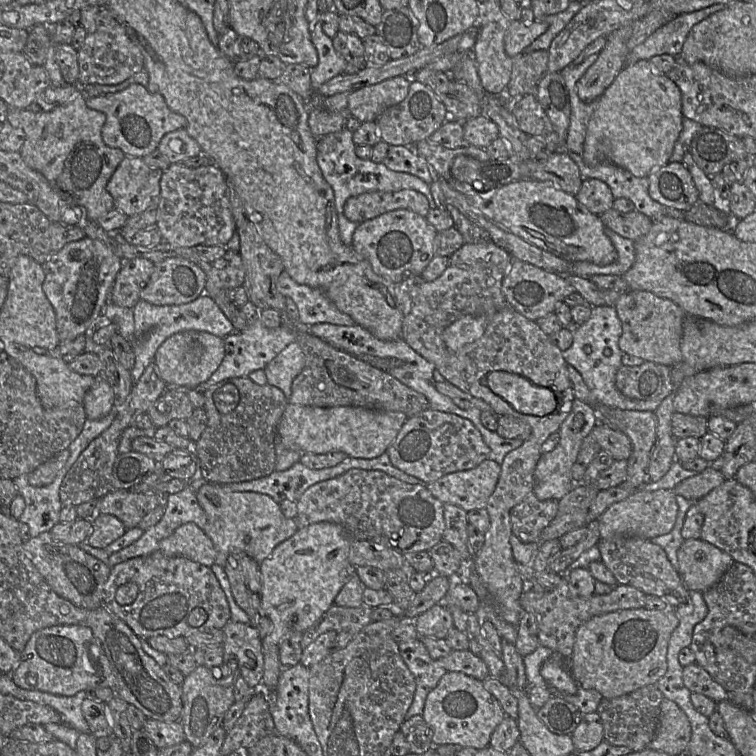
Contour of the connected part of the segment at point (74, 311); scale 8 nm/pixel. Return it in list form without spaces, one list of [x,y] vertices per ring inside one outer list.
[[[85,237],[52,253],[42,266],[45,272],[43,291],[54,308],[60,342],[85,334],[104,316],[122,259],[105,243]]]

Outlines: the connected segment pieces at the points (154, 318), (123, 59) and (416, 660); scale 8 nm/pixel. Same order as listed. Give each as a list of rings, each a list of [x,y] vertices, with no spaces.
[[[206,293],[192,302],[181,305],[157,306],[140,299],[132,310],[134,340],[131,342],[131,346],[135,355],[135,364],[130,370],[130,374],[134,384],[139,380],[145,369],[153,364],[159,346],[173,334],[193,330],[208,332],[224,339],[231,333],[236,332],[217,303]]]
[[[102,7],[96,17],[95,31],[87,33],[78,53],[78,83],[82,85],[115,85],[144,69],[143,56],[124,27],[111,12]]]
[[[421,638],[397,643],[403,661],[415,678],[415,694],[413,702],[406,714],[406,718],[422,716],[425,701],[439,683],[440,679],[448,672],[438,660],[433,659]]]

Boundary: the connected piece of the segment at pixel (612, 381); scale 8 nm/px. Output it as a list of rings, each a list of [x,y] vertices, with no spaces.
[[[592,307],[590,318],[573,329],[573,343],[570,348],[562,351],[566,362],[574,367],[582,376],[593,401],[621,410],[652,411],[658,408],[661,402],[674,392],[672,369],[670,366],[657,364],[663,376],[663,388],[660,394],[649,400],[637,400],[624,396],[616,387],[616,374],[623,365],[621,362],[623,351],[619,348],[619,338],[622,334],[622,324],[614,307]]]

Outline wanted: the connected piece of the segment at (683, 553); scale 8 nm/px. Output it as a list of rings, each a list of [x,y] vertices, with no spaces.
[[[701,539],[685,540],[677,552],[678,572],[689,591],[703,592],[716,584],[735,562]]]

